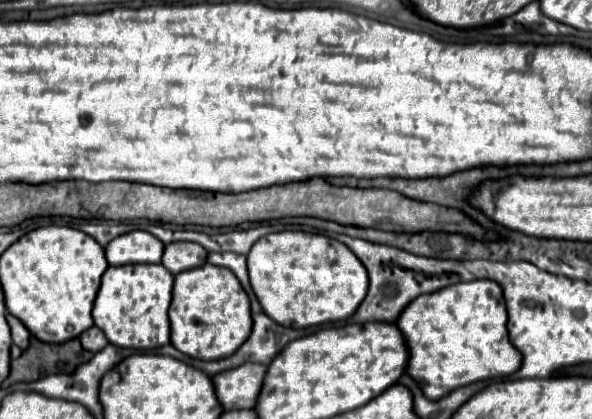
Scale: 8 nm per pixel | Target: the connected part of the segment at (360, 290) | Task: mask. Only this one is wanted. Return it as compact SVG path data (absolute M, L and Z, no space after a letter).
M301 230L260 238L248 254L248 274L262 310L278 324L308 328L346 320L368 292L368 274L356 254L338 240Z

